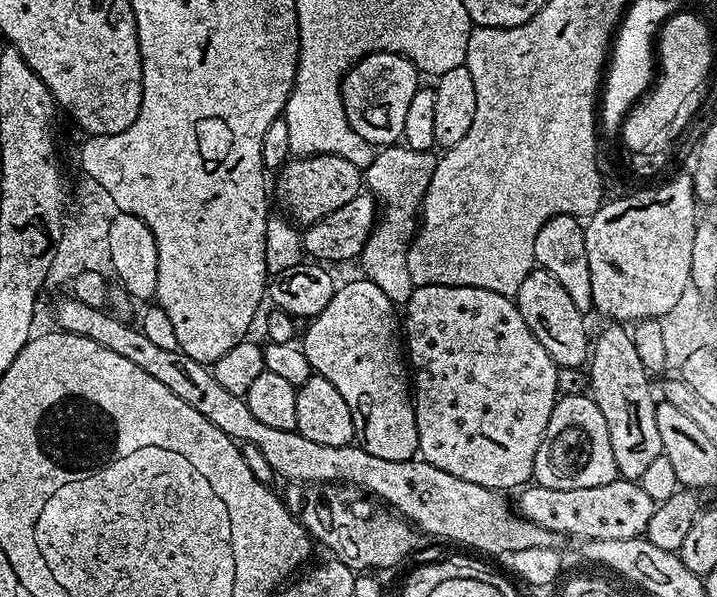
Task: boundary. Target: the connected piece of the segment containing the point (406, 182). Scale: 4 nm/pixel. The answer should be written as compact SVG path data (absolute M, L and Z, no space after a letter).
M384 146L379 152L380 169L372 176L371 189L378 197L378 219L359 254L358 265L364 271L361 272L363 279L374 282L374 286L378 286L392 304L403 306L408 303L414 287L414 268L408 265L408 251L416 236L424 195L430 186L430 178L434 178L438 156L435 151L410 150L406 146Z

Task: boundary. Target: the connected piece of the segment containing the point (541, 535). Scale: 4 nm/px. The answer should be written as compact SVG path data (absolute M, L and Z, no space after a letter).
M65 294L53 306L52 316L60 323L57 324L59 331L90 338L90 342L98 342L98 346L106 346L106 350L114 350L114 354L134 362L134 366L146 370L150 378L158 378L158 382L162 382L170 394L178 394L182 402L194 406L202 418L218 426L218 430L222 430L222 434L226 434L230 440L258 446L258 451L266 457L266 462L270 462L277 477L301 480L304 486L347 484L359 488L361 492L383 502L396 515L404 517L423 535L425 532L428 536L441 536L444 540L465 544L468 547L465 549L475 550L488 558L507 557L518 550L557 547L557 533L538 526L538 522L530 522L513 505L511 508L504 497L507 495L501 489L478 486L478 482L466 482L466 478L454 478L454 474L446 474L446 470L438 470L438 466L422 458L374 458L374 454L355 443L322 446L319 442L310 442L310 438L298 431L266 426L254 418L245 397L230 394L230 390L218 383L209 365L194 362L194 358L185 352L159 347L155 342L150 342L139 327L119 320L104 308L86 306L86 302L78 302L78 298L71 294Z

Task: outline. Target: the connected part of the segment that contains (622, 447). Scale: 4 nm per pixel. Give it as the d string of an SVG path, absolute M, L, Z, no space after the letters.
M610 322L593 341L588 363L589 387L592 400L602 411L610 431L617 475L621 479L639 481L654 460L663 455L660 430L656 425L656 397L629 329L618 322Z

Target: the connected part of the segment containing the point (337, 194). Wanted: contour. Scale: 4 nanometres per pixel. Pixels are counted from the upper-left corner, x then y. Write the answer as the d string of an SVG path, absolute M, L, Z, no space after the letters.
M322 154L321 156L301 156L289 159L279 169L274 184L274 200L281 204L287 215L297 225L307 226L326 218L326 214L334 214L338 206L346 206L355 196L361 195L360 172L356 169L355 159L347 160L341 156Z

